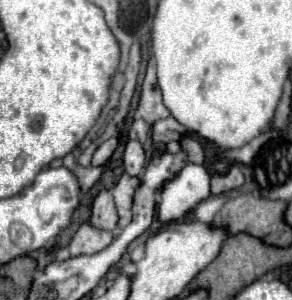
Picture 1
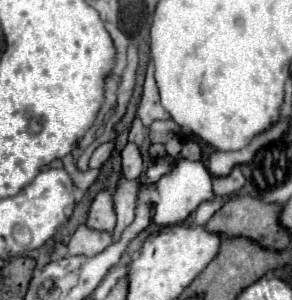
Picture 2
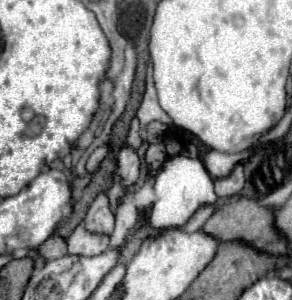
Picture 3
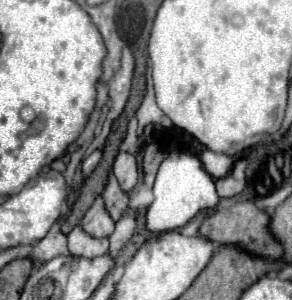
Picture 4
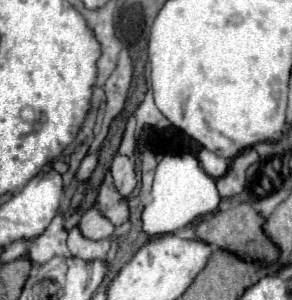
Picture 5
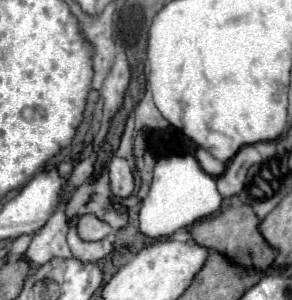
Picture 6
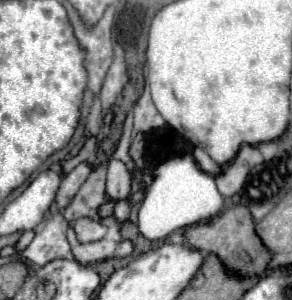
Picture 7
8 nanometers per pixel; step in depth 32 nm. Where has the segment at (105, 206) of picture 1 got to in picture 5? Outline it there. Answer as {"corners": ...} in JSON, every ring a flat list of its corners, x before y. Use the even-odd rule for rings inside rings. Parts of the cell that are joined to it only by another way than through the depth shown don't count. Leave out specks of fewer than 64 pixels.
{"corners":[[90,208,90,210,82,216,78,228,80,228,82,236,84,236,84,238,90,238,90,240,110,238,112,232,114,232,114,226,112,226,104,216,100,216,94,208]]}

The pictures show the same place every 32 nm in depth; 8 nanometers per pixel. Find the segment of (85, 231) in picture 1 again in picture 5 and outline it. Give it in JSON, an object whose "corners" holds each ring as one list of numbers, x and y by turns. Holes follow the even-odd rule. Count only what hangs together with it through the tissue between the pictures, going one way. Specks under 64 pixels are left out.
{"corners":[[72,228,68,232,68,248,72,252,72,256,82,258,82,260,98,260,104,258,110,250,110,240,88,240,84,236,80,236,78,228]]}

